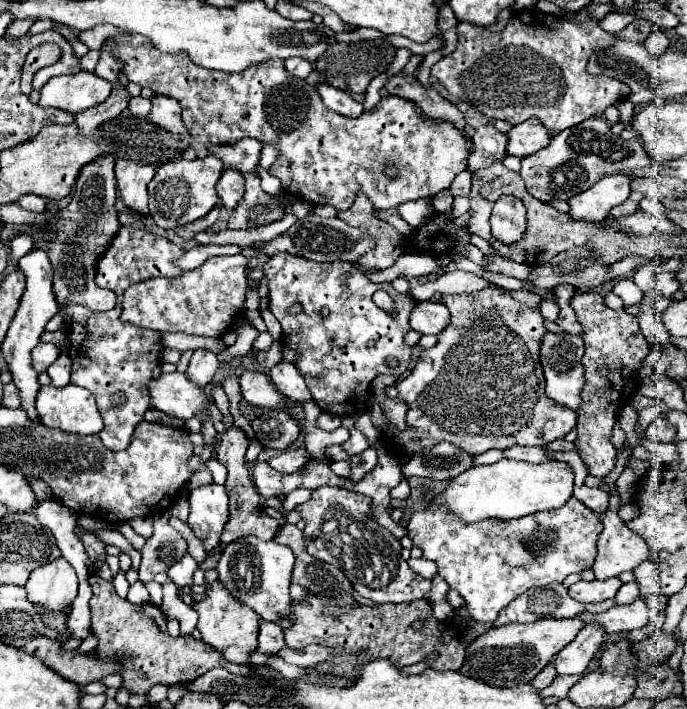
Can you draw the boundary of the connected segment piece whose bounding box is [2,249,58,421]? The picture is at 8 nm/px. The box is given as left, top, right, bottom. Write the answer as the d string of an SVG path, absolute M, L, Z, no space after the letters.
M40 249L30 251L28 255L24 255L18 265L20 265L20 271L24 273L24 277L26 277L26 291L24 291L24 295L20 299L20 307L16 311L16 317L12 319L12 325L10 325L10 329L6 333L6 339L2 343L2 353L4 353L6 365L8 365L10 373L12 373L14 385L18 387L20 407L26 411L26 415L32 421L40 421L40 415L38 415L38 411L34 407L40 383L38 383L38 373L32 367L30 351L40 343L40 335L42 335L46 323L58 313L58 303L56 303L54 291L52 291L52 275L54 275L54 271L50 267L48 255L44 251L40 251Z

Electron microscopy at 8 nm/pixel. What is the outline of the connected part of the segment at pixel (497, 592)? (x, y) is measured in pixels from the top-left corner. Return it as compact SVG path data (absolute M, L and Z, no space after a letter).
M426 493L426 501L428 505L416 513L412 513L410 521L408 521L408 537L412 539L414 547L420 547L424 557L434 561L438 565L438 575L450 585L450 589L456 589L464 599L466 599L466 609L468 613L472 615L474 621L480 621L480 623L492 623L496 621L500 609L504 609L510 601L514 601L518 595L526 593L528 589L532 587L544 587L544 585L552 585L552 583L562 583L570 573L580 573L584 569L590 569L592 563L594 563L594 555L596 555L596 541L598 541L598 535L602 533L602 521L600 521L600 515L596 515L594 511L590 511L584 503L580 503L578 499L570 499L564 507L560 509L552 509L552 511L540 511L540 513L534 513L534 515L528 515L528 517L518 517L518 519L512 519L512 521L502 521L502 519L484 519L484 521L478 521L478 523L462 523L456 515L450 513L450 509L446 509L444 505L438 505L436 499L428 497Z

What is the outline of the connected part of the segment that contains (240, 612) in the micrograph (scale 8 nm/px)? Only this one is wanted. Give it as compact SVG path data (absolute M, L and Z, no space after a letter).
M216 581L208 591L204 601L196 601L192 609L198 613L198 631L202 633L202 641L210 647L214 647L222 657L230 663L238 665L252 665L250 653L258 647L258 625L260 619L254 615L254 611L248 611L248 607L242 607L236 599L230 599L230 593L222 589L222 585Z

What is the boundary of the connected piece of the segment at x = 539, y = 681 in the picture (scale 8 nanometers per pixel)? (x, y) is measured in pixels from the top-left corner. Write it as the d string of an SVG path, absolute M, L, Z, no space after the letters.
M550 661L536 677L534 677L534 687L536 689L544 689L544 687L548 687L552 681L554 681L554 677L556 677L556 669L554 669L554 663Z

